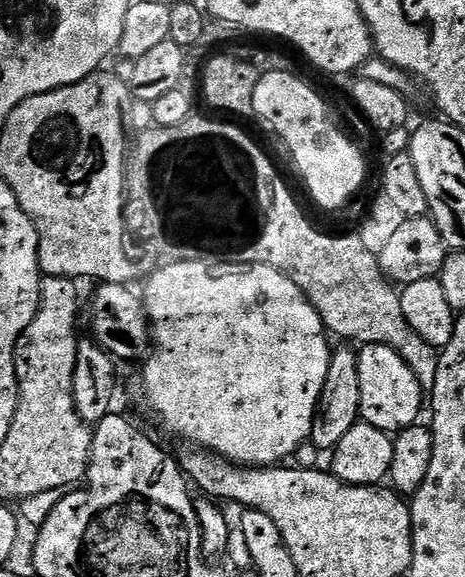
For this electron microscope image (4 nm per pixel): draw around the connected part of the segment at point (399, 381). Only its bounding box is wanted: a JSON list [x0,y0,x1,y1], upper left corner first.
[357,344,425,434]

